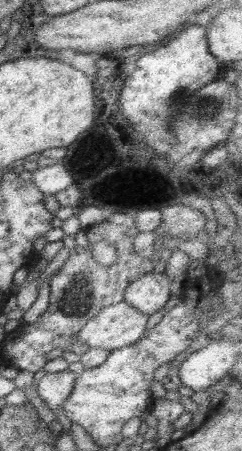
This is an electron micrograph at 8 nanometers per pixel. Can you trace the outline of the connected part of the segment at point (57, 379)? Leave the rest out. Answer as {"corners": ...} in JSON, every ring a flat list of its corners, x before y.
{"corners":[[67,369,63,372,47,373,36,384,38,395,47,402,49,408,56,415,56,421,64,427,71,427,73,424,63,410,63,402,71,395,77,378,78,373]]}

